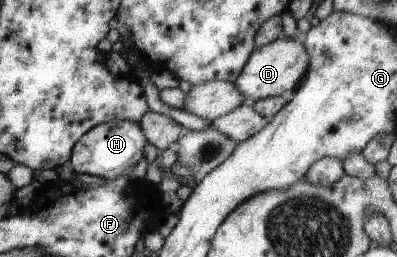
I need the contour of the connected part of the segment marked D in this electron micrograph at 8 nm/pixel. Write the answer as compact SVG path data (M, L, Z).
M277 37L275 40L261 46L261 48L253 49L234 83L243 98L245 98L246 103L255 102L265 97L281 95L285 92L293 92L300 80L304 78L309 66L308 62L308 52L300 41L300 37L297 39Z

